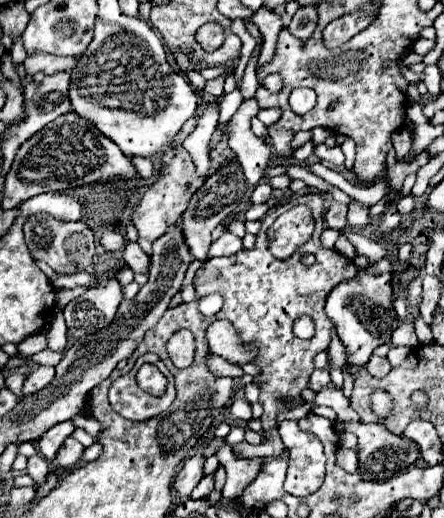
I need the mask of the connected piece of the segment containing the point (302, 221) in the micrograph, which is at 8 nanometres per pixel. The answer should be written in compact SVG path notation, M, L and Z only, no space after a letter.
M298 204L284 212L276 222L268 228L268 246L274 258L286 260L296 248L306 244L314 232L314 218L308 206Z

